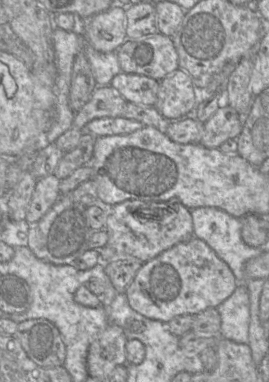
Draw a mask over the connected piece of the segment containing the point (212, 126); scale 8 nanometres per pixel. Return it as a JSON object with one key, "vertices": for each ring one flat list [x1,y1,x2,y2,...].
{"vertices":[[222,104,204,123,204,133,199,144,205,148,219,148,229,139,236,139,243,128,242,117,229,105]]}

